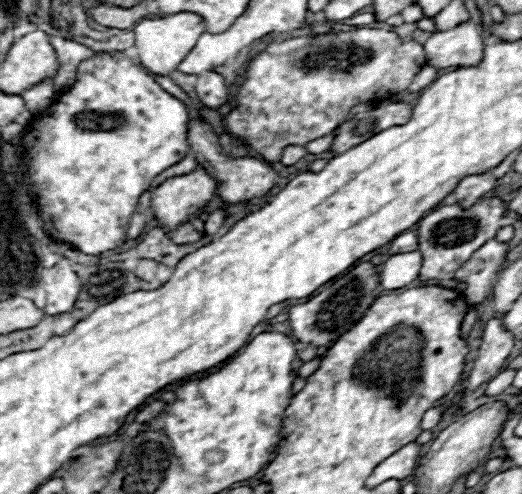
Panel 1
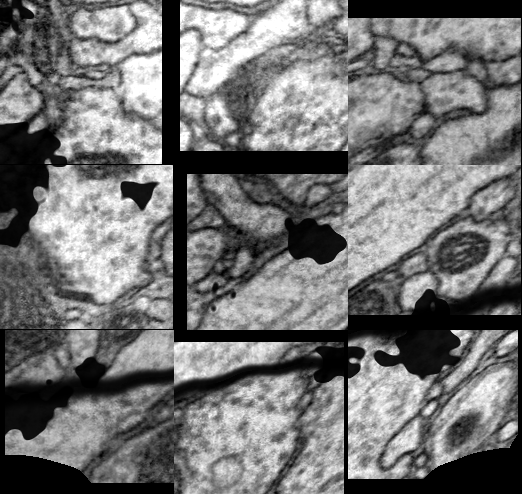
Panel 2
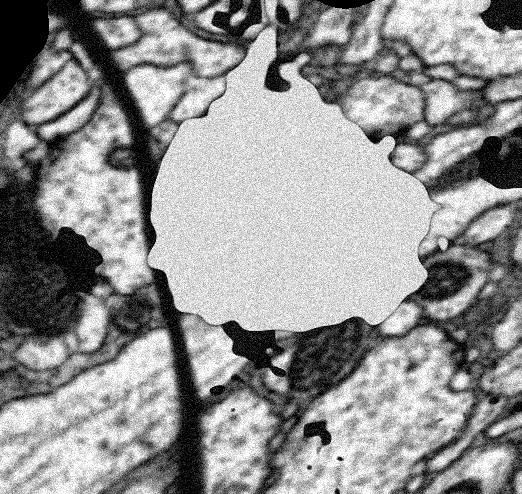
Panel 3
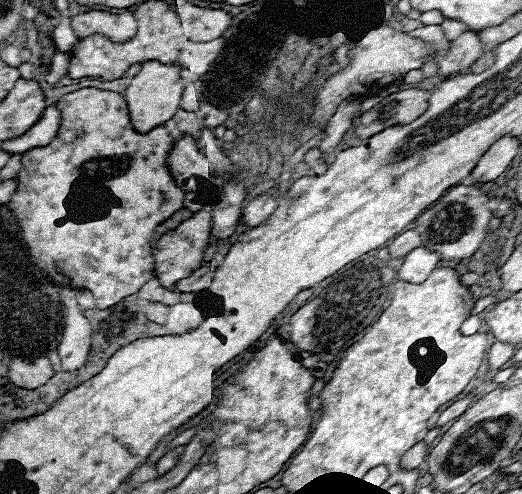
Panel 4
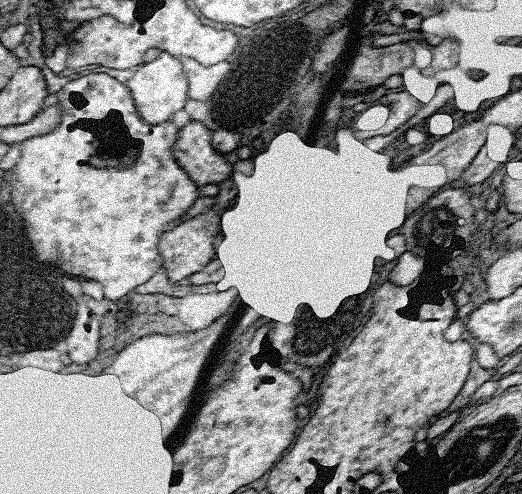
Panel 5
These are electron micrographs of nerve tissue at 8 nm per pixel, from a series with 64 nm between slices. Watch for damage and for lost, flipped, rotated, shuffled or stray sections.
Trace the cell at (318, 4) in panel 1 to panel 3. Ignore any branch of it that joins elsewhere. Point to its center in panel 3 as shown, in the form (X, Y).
(334, 28)

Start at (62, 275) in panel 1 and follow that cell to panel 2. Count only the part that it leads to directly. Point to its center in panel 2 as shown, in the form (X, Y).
(84, 335)

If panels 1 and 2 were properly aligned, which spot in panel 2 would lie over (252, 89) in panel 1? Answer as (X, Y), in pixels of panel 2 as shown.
(261, 110)

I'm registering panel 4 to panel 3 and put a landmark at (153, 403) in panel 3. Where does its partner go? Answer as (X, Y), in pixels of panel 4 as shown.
(138, 413)

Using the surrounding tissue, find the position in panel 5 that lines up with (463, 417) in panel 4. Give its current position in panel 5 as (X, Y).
(457, 428)

